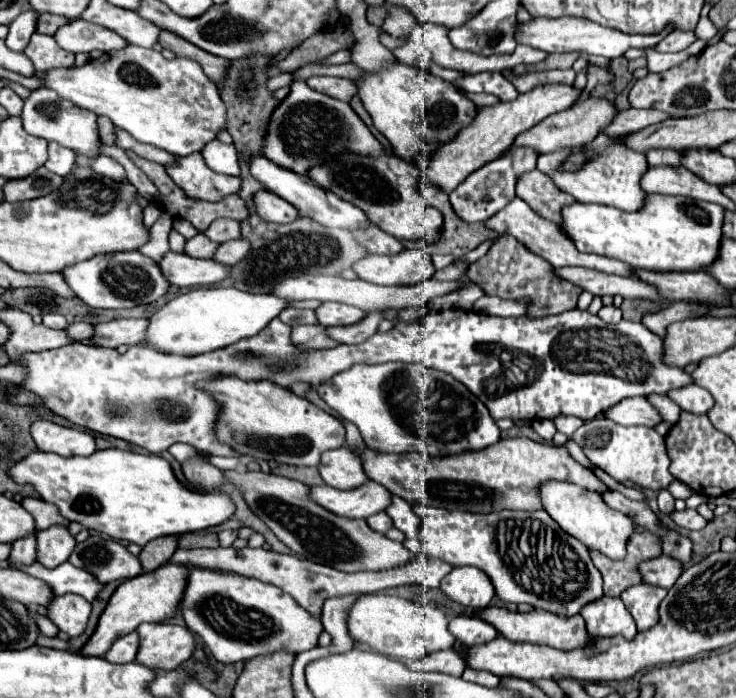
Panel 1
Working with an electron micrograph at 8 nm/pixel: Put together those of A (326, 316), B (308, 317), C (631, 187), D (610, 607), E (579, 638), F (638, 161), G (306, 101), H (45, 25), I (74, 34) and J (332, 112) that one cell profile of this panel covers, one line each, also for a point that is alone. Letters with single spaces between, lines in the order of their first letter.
A
B
C F
D
E
G J
H
I

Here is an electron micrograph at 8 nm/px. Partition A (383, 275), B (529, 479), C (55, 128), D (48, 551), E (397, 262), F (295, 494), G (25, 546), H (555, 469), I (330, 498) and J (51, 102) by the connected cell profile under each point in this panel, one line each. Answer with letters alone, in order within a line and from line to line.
A E
B H
C J
D
F
G
I

